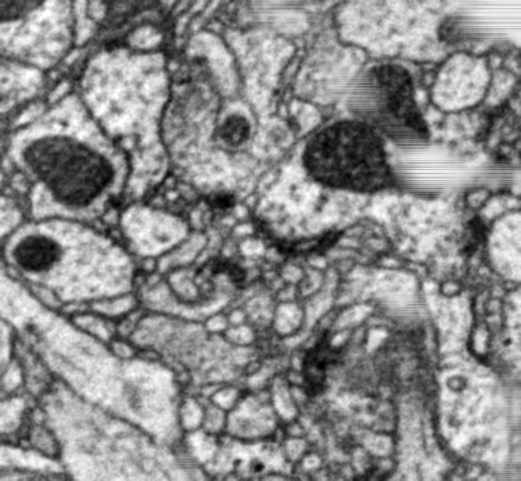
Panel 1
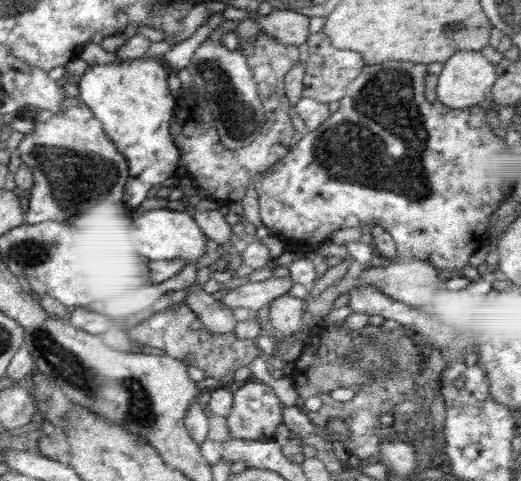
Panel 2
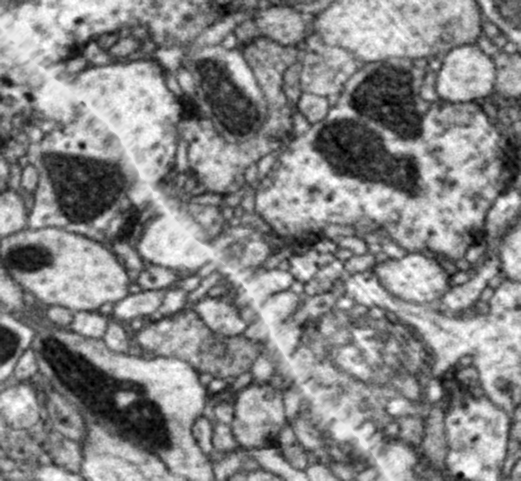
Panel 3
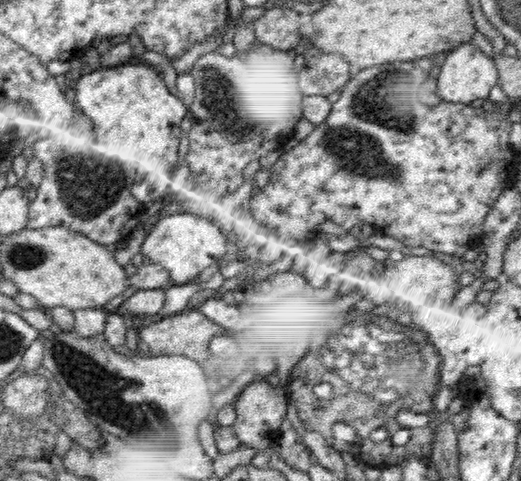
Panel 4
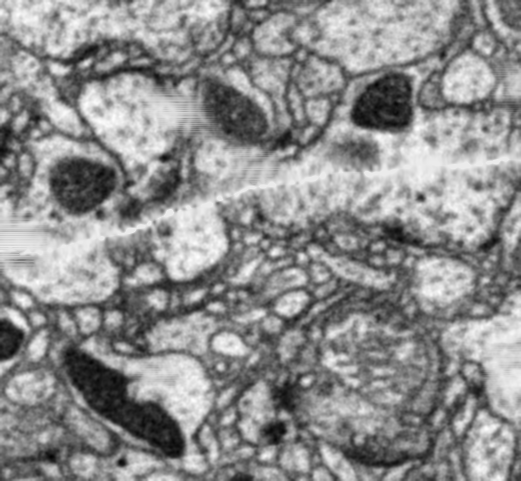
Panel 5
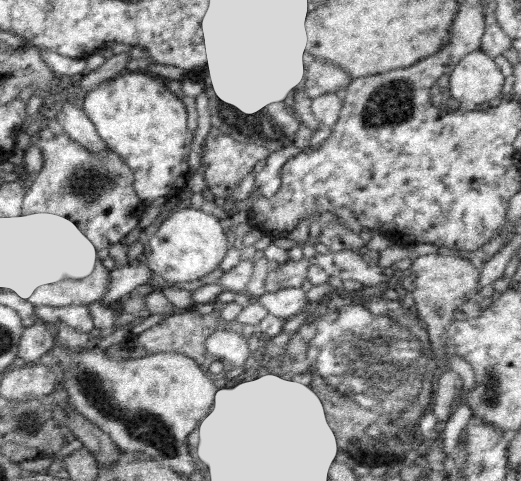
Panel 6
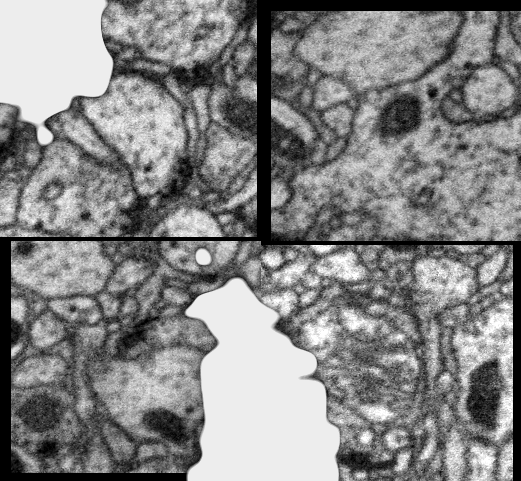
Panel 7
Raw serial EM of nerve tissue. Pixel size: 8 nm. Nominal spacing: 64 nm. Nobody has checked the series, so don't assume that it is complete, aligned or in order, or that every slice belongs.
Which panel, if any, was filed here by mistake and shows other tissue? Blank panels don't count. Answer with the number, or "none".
none

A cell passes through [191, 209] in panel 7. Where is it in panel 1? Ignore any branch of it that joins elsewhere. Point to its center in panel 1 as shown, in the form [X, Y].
[149, 232]

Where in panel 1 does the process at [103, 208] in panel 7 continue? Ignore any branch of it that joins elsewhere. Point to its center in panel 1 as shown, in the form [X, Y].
[76, 173]

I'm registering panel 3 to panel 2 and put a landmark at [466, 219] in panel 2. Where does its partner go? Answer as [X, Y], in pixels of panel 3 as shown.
[462, 215]

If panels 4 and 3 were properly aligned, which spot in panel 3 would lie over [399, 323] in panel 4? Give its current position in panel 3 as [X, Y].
[389, 317]

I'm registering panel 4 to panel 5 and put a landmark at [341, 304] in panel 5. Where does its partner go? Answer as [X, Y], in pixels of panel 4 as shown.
[341, 307]

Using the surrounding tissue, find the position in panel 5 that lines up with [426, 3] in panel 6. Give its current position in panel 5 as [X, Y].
[420, 4]

